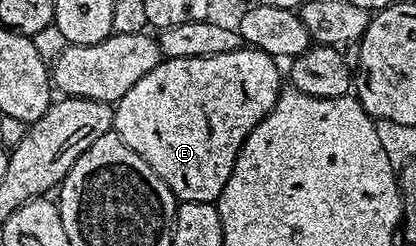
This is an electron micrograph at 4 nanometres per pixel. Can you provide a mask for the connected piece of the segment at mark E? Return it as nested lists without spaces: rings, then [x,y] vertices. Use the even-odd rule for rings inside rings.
[[[241,48],[234,52],[222,52],[222,56],[164,58],[150,72],[146,72],[146,76],[142,76],[142,80],[138,80],[138,84],[134,84],[134,88],[130,88],[130,92],[126,92],[126,96],[122,96],[120,101],[115,103],[114,133],[130,149],[138,152],[138,156],[142,156],[142,160],[146,160],[146,164],[150,164],[150,168],[154,168],[154,172],[158,172],[160,179],[168,185],[172,195],[180,202],[215,203],[222,192],[222,188],[226,188],[226,180],[230,180],[230,172],[234,168],[234,160],[238,156],[238,152],[242,148],[246,136],[250,136],[250,132],[255,126],[274,108],[276,97],[279,96],[282,89],[282,83],[280,83],[280,78],[282,82],[282,70],[279,70],[276,66],[279,66],[277,59],[273,58],[272,55],[251,48]]]

